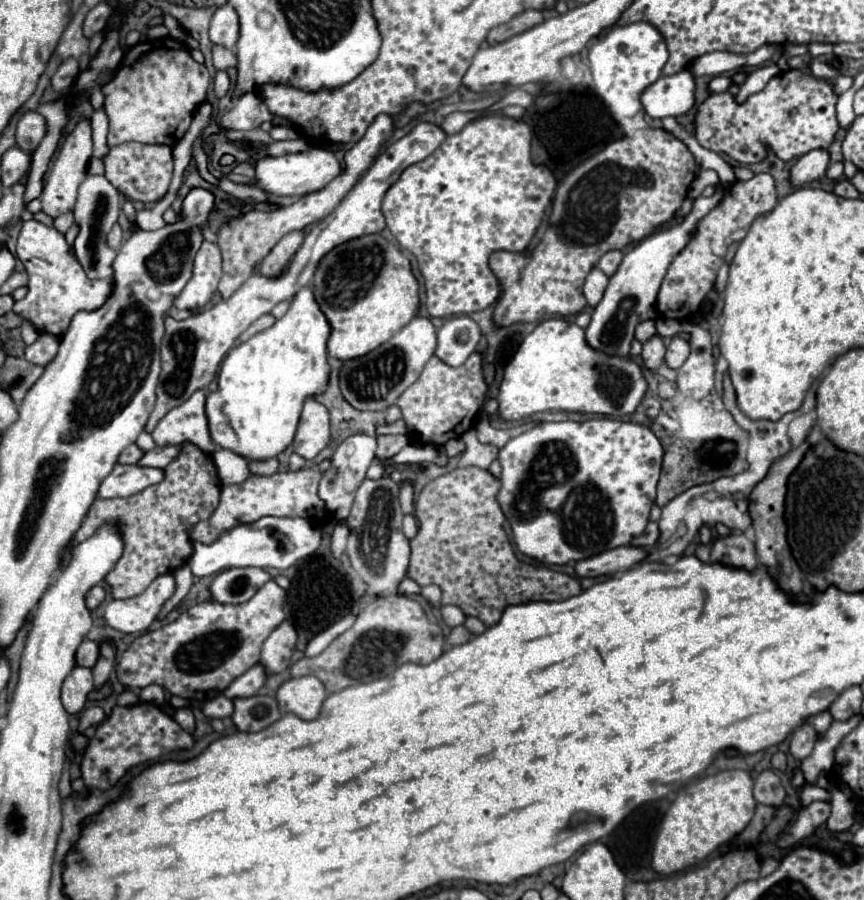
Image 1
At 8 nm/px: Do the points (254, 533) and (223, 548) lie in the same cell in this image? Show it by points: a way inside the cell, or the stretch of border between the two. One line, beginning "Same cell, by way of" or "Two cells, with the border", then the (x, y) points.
Same cell, by way of (238, 544)

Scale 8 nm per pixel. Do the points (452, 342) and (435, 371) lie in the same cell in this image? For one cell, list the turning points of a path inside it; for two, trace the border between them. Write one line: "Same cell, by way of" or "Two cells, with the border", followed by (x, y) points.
Two cells, with the border (435, 356), (446, 365), (456, 368), (461, 367), (468, 360), (468, 357), (475, 352)

